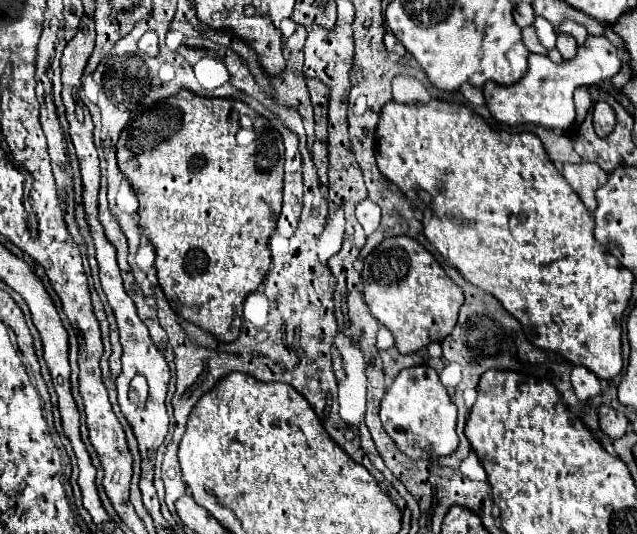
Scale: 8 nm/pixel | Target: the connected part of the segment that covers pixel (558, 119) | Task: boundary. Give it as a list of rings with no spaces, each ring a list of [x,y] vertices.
[[[588,35],[586,43],[578,47],[574,59],[564,63],[554,63],[548,55],[528,55],[528,71],[514,85],[498,85],[488,81],[482,91],[486,105],[496,121],[506,125],[522,125],[536,123],[548,129],[568,129],[574,123],[574,101],[572,93],[582,83],[600,83],[604,79],[612,79],[620,71],[618,49],[606,39],[598,35]]]

